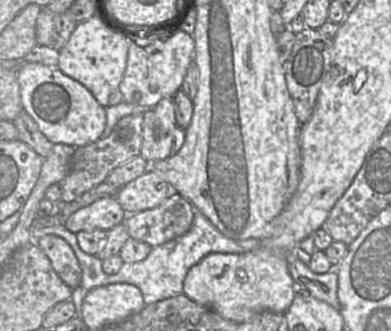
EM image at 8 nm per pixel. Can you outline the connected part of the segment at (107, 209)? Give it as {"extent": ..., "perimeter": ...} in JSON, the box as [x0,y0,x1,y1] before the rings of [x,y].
{"extent":[64,196,127,232],"perimeter":[[[115,196],[104,197],[73,213],[64,223],[73,232],[110,230],[127,217]]]}

